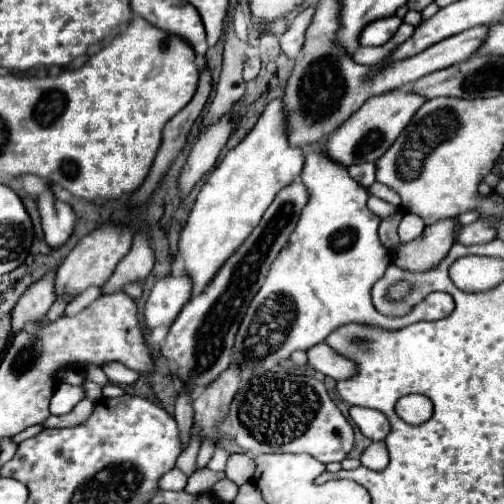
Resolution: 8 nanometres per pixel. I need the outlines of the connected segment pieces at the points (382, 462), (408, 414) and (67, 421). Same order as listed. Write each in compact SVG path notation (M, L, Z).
M374 442L370 444L362 456L360 456L362 466L370 468L370 470L384 470L388 466L388 450L384 442Z
M410 394L396 402L396 414L402 416L406 424L420 426L432 416L432 402L422 394Z
M84 398L82 402L76 404L76 408L64 416L50 416L46 418L44 426L46 428L72 428L72 426L80 426L82 422L86 422L90 418L90 414L94 412L94 402L90 398Z

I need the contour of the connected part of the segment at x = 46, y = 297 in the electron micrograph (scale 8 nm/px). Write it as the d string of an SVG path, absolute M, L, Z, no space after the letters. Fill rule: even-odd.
M50 270L40 280L36 280L28 290L20 296L18 304L12 310L12 332L18 332L26 322L44 318L52 302L56 300L56 270Z

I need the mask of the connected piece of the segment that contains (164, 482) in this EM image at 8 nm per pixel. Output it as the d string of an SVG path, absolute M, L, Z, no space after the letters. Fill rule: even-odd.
M175 467L159 479L158 486L161 490L180 491L185 488L187 479L188 477Z

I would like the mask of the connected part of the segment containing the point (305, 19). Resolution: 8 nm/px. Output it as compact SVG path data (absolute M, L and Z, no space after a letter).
M308 6L304 8L290 24L290 28L280 36L280 46L282 50L286 52L286 56L290 58L298 58L300 52L302 52L302 46L304 46L304 38L306 38L306 30L308 26L312 24L312 18L314 18L314 10L316 6Z

